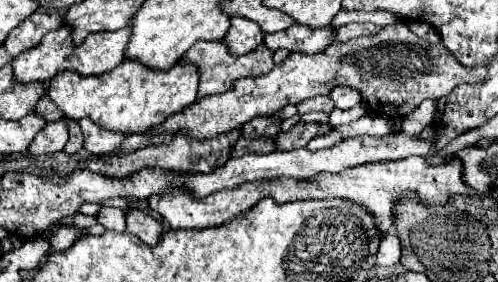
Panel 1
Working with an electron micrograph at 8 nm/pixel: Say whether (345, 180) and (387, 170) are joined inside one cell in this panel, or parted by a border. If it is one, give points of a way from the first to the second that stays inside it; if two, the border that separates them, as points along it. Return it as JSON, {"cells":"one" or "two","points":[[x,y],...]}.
{"cells":"one","points":[[366,182]]}

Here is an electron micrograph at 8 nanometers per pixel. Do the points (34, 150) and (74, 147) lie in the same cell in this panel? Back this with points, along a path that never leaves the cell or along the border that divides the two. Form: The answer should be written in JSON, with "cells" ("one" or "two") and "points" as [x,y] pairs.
{"cells":"two","points":[[64,150],[67,140],[69,139],[69,131],[65,122],[65,118]]}

